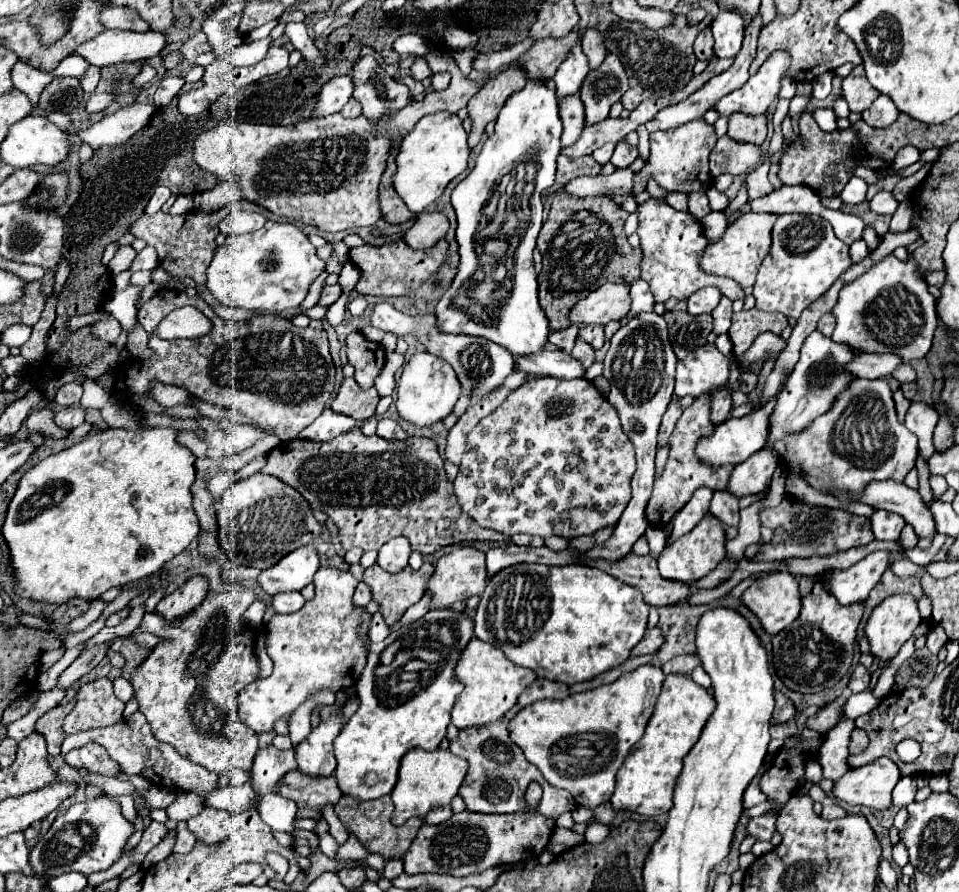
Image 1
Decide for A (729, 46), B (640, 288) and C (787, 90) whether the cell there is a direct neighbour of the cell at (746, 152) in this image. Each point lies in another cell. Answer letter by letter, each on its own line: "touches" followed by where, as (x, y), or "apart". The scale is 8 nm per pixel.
A: apart
B: apart
C: apart

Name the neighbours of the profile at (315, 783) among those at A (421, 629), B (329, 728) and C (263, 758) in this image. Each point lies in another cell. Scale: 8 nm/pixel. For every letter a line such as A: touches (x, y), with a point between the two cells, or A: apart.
A: touches (337, 784)
B: touches (312, 775)
C: touches (282, 777)

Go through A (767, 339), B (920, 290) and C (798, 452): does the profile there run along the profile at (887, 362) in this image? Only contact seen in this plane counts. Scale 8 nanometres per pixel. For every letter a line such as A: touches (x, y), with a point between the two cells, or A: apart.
A: apart
B: touches (887, 353)
C: touches (869, 379)

